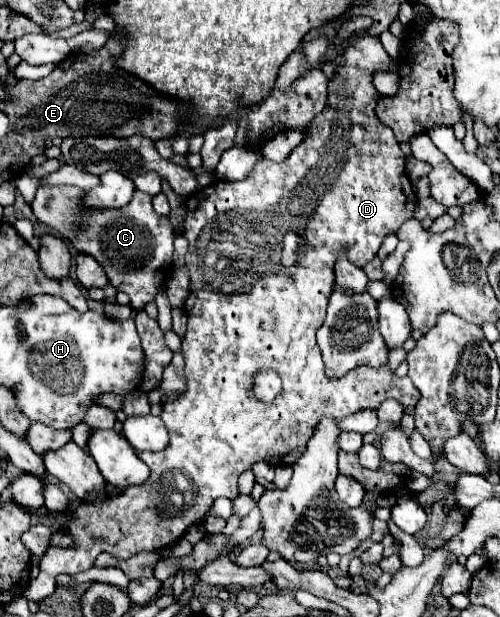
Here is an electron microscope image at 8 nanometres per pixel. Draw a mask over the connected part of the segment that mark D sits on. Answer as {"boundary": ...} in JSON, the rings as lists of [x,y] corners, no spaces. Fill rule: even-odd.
{"boundary":[[[353,17],[351,21],[345,21],[343,27],[339,29],[339,35],[335,39],[335,45],[341,45],[343,41],[347,43],[345,51],[343,51],[343,59],[345,59],[345,67],[339,69],[335,73],[335,77],[329,81],[329,87],[331,87],[331,95],[329,95],[329,101],[327,101],[327,107],[321,111],[319,117],[315,117],[307,127],[305,127],[305,139],[301,145],[297,145],[289,157],[281,163],[275,163],[267,157],[263,157],[259,161],[259,167],[255,167],[255,173],[251,173],[245,181],[239,181],[239,183],[231,183],[231,181],[215,181],[211,185],[207,185],[203,191],[199,191],[197,195],[191,195],[187,201],[185,201],[185,207],[187,207],[187,215],[185,215],[185,221],[183,221],[183,237],[189,241],[189,251],[187,251],[187,269],[189,269],[189,275],[191,275],[191,295],[187,297],[185,301],[185,313],[189,317],[189,323],[187,323],[187,333],[183,337],[183,355],[185,355],[185,389],[179,393],[179,397],[163,403],[163,411],[161,411],[161,419],[169,431],[169,445],[163,449],[163,451],[139,451],[137,457],[143,459],[143,463],[149,465],[151,469],[151,475],[145,483],[141,485],[131,485],[127,487],[121,495],[107,495],[107,499],[103,499],[99,505],[91,505],[91,503],[81,503],[75,513],[67,519],[67,531],[71,533],[73,537],[73,547],[49,547],[47,553],[43,555],[41,559],[41,565],[39,565],[39,577],[29,581],[27,589],[25,589],[25,597],[27,599],[33,599],[33,601],[39,601],[39,599],[45,599],[49,597],[53,591],[55,591],[55,577],[59,573],[81,573],[85,569],[89,569],[95,561],[95,557],[101,553],[101,551],[107,551],[111,553],[113,557],[117,559],[131,559],[135,553],[141,553],[141,551],[161,551],[169,545],[173,545],[177,539],[183,537],[183,533],[191,527],[191,525],[197,525],[201,523],[201,519],[205,517],[205,513],[209,511],[209,507],[213,505],[213,501],[217,497],[239,497],[239,487],[237,487],[237,479],[243,471],[249,471],[257,461],[269,461],[269,465],[273,467],[283,467],[283,465],[293,465],[299,455],[303,453],[303,447],[307,445],[307,439],[311,437],[311,431],[315,429],[315,423],[319,423],[319,419],[323,415],[335,415],[335,417],[347,417],[347,415],[353,415],[361,409],[377,409],[385,399],[395,399],[403,405],[403,409],[413,409],[417,403],[419,403],[419,391],[417,387],[411,383],[409,377],[397,377],[389,365],[383,365],[379,369],[371,369],[371,367],[359,367],[359,369],[353,369],[349,371],[347,375],[343,377],[327,377],[325,373],[325,363],[323,363],[323,355],[319,351],[319,345],[317,345],[317,339],[315,339],[315,331],[323,325],[323,319],[325,319],[325,309],[327,309],[327,301],[329,301],[329,295],[335,287],[335,275],[333,275],[333,265],[335,265],[335,259],[341,251],[341,247],[349,245],[349,259],[363,267],[367,261],[371,261],[383,239],[391,233],[397,233],[397,229],[415,215],[415,207],[417,207],[417,197],[413,193],[413,187],[411,187],[411,181],[405,173],[405,159],[403,159],[403,151],[393,135],[393,131],[389,127],[385,127],[379,117],[375,115],[375,103],[379,99],[379,93],[377,89],[373,87],[371,83],[371,77],[375,71],[397,71],[397,63],[391,61],[391,57],[385,53],[379,37],[359,37],[355,41],[351,41],[351,35],[355,33],[363,33],[367,27],[371,25],[371,17]],[[259,367],[271,367],[271,369],[277,369],[281,379],[283,379],[283,395],[277,399],[277,403],[269,403],[269,405],[263,405],[263,403],[257,403],[253,399],[253,393],[251,393],[251,379],[253,379],[253,373],[259,369]]]}

